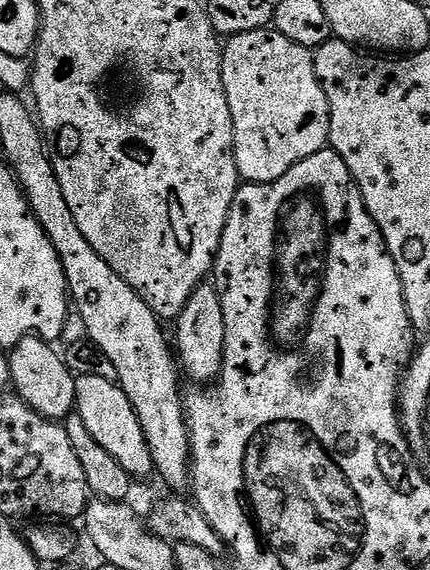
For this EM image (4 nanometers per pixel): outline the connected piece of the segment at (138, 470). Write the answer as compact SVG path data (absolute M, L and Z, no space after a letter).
M79 375L76 378L76 409L82 424L90 431L90 436L122 464L122 468L131 474L133 479L140 480L153 473L152 453L148 447L146 436L142 432L142 424L126 396L126 392L116 382L102 380L102 376Z

